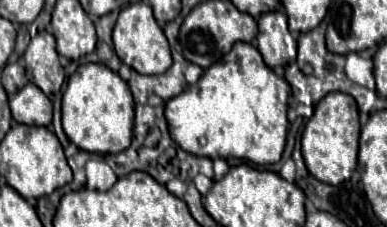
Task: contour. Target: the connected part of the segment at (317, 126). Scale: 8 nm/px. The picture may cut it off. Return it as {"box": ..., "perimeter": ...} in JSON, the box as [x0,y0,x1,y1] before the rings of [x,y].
{"box":[302,93,360,185],"perimeter":[[[330,93],[326,95],[314,109],[312,119],[306,123],[302,133],[302,157],[306,167],[318,181],[340,185],[350,179],[356,169],[358,159],[358,137],[360,137],[360,121],[358,107],[354,99],[346,93]]]}

